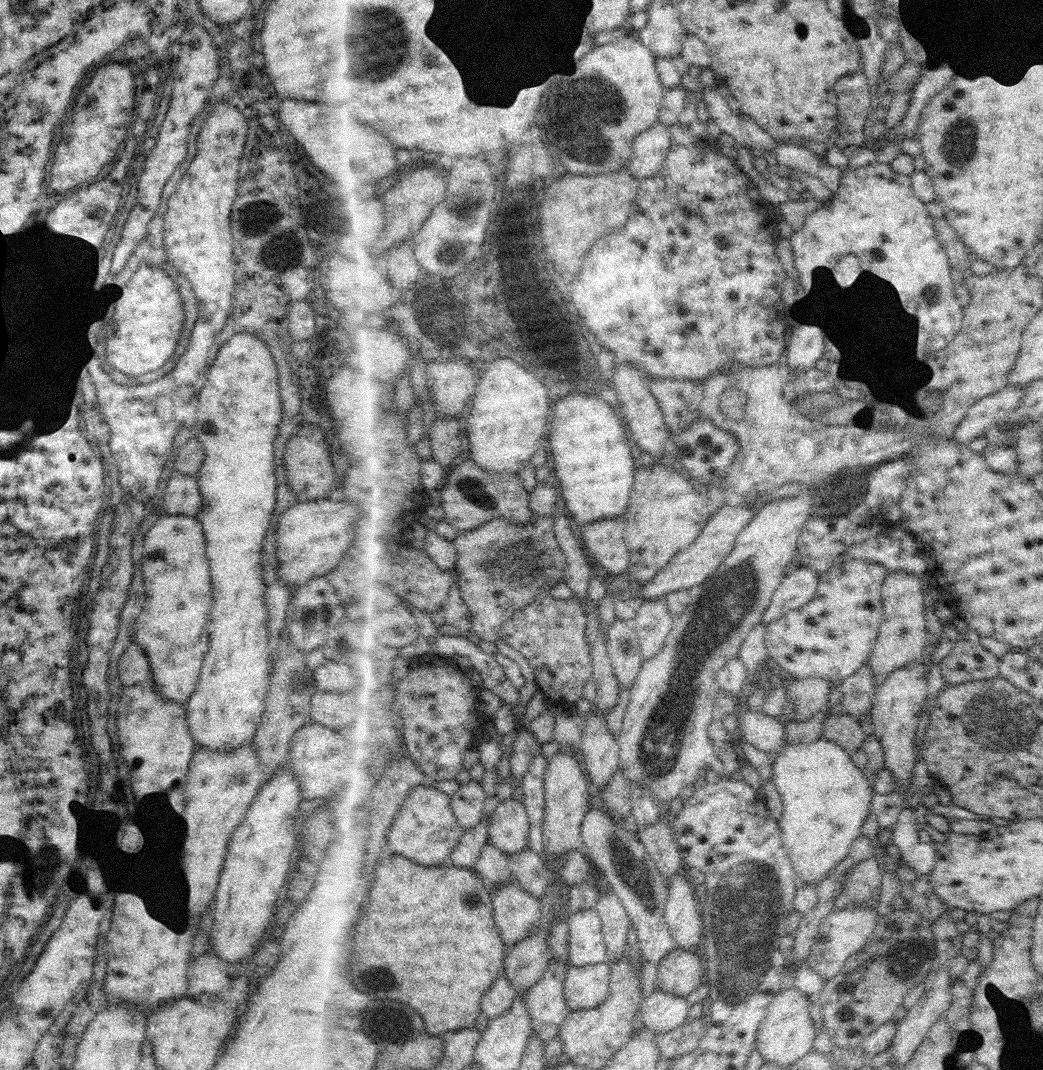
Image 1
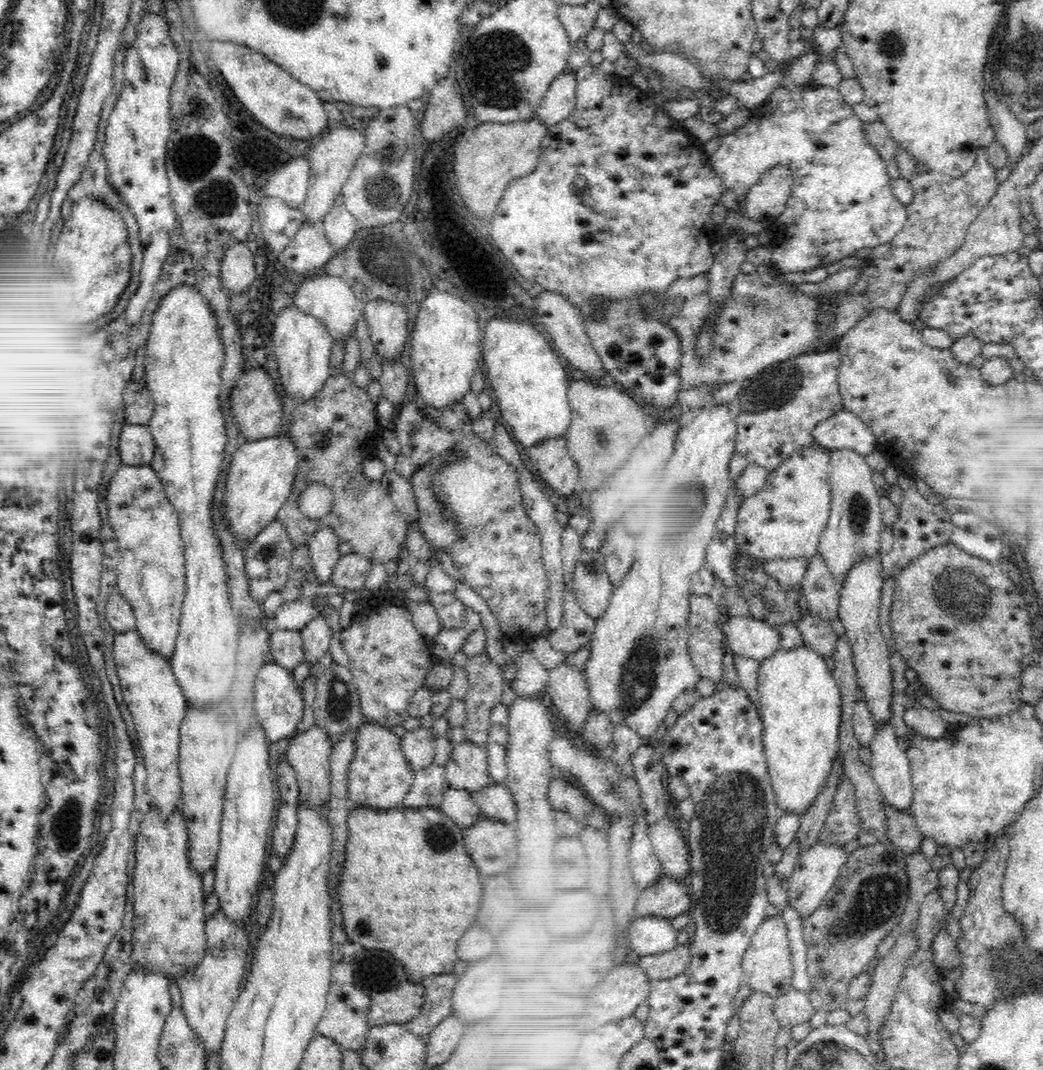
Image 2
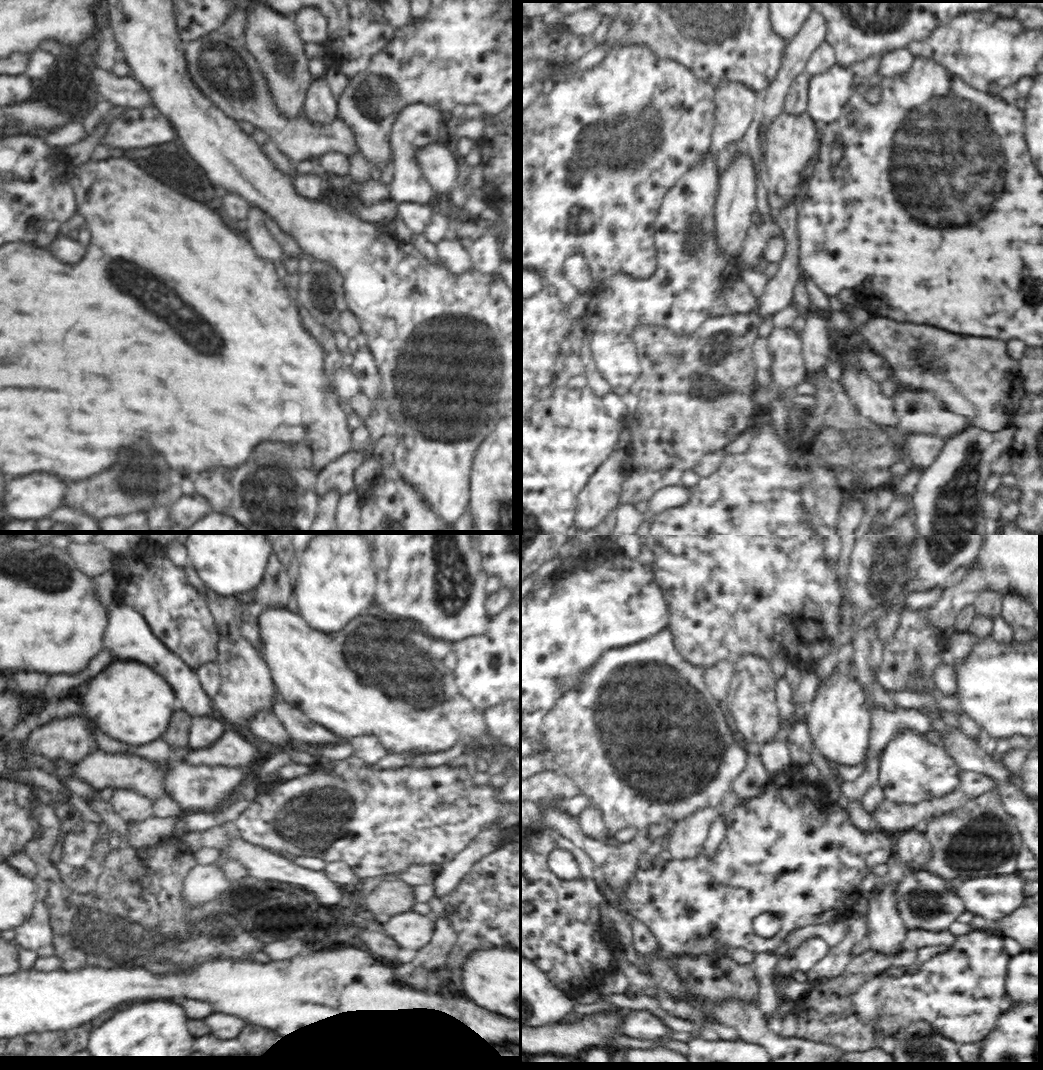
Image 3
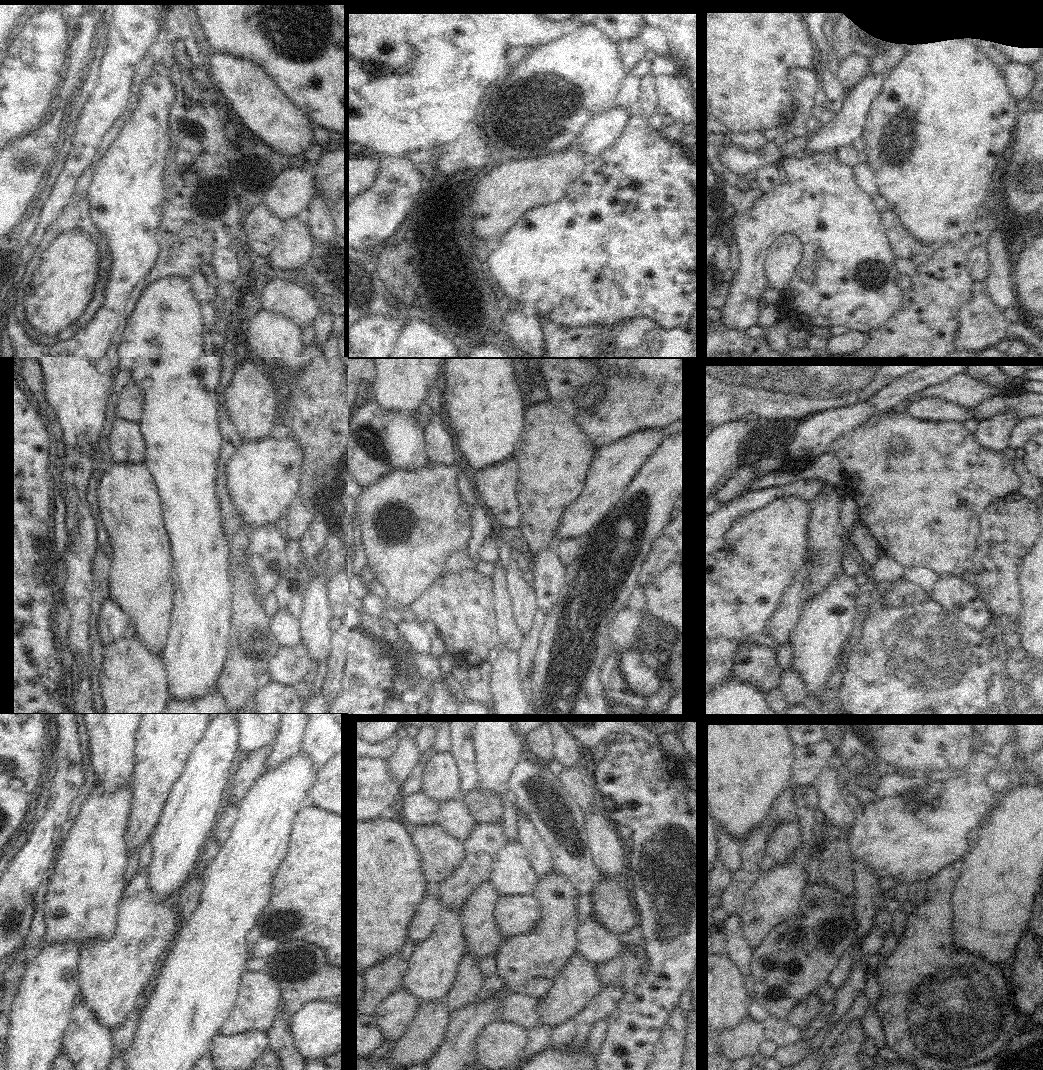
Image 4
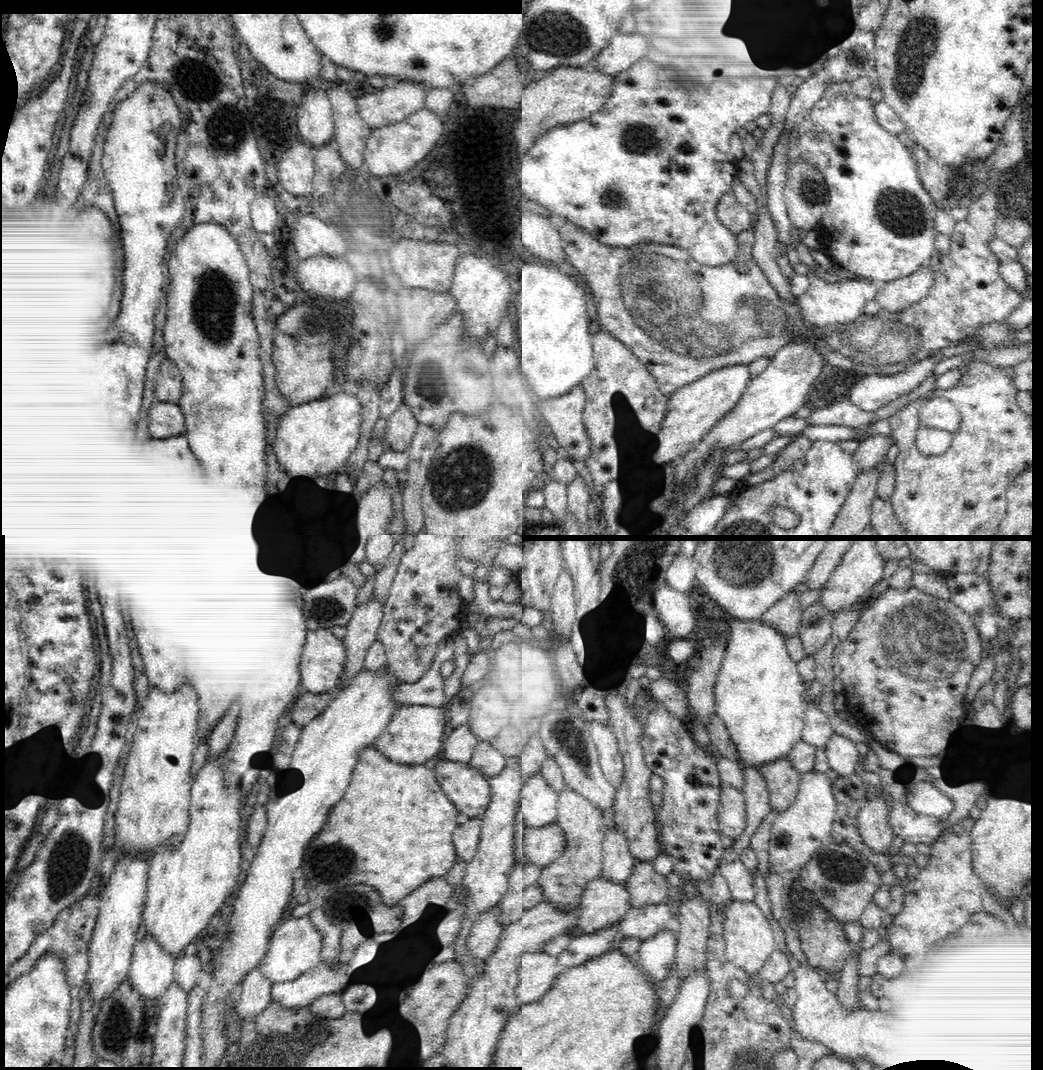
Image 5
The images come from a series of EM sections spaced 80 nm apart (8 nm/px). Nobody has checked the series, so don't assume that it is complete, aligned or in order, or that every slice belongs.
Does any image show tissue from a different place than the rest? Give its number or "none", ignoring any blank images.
3

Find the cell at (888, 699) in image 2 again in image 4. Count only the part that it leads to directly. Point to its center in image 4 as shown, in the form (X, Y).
(827, 621)

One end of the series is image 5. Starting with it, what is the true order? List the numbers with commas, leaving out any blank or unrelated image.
5, 4, 1, 2

